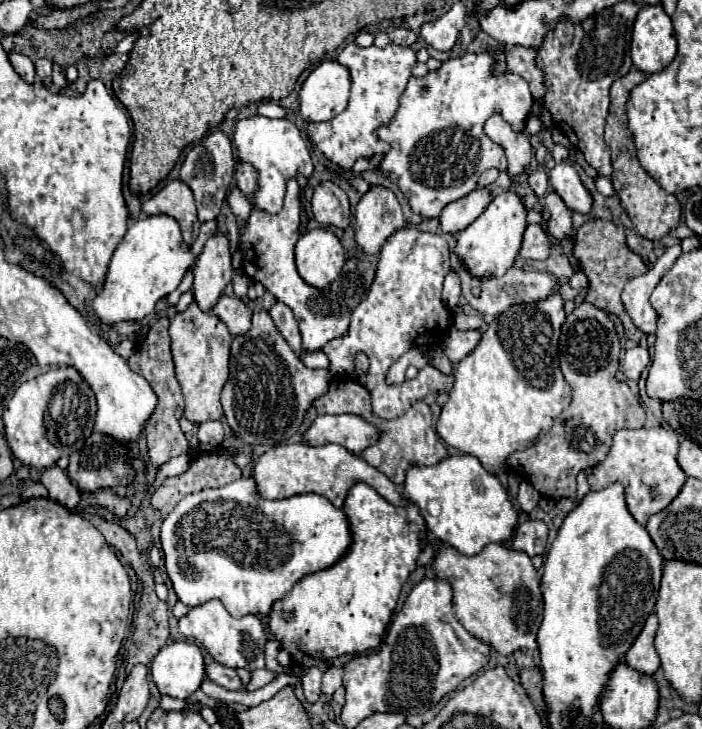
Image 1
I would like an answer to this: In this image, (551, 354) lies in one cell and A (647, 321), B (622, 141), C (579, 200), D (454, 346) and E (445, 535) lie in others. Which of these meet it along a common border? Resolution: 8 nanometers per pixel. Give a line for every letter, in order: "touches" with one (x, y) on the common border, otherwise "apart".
A: apart
B: apart
C: apart
D: touches (471, 350)
E: touches (478, 460)

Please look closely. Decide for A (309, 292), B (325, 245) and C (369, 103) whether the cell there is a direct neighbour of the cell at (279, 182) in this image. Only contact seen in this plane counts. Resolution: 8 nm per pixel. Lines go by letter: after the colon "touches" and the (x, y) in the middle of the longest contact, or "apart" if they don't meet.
A: touches (283, 201)
B: apart
C: touches (308, 140)

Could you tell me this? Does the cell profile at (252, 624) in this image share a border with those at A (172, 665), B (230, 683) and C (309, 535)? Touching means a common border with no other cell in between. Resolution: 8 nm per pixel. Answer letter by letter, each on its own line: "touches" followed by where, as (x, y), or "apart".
A: touches (193, 641)
B: touches (225, 666)
C: touches (224, 608)

